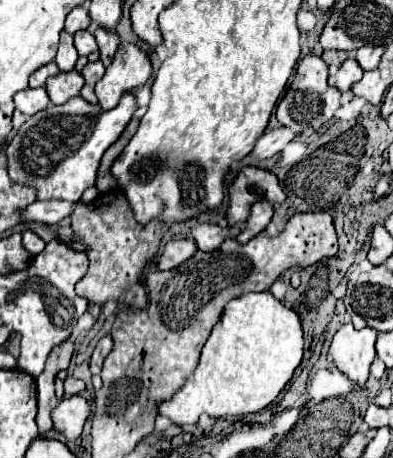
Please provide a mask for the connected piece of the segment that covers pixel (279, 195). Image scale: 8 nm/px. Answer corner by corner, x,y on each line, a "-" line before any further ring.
244,167
230,185
228,199
228,221
230,225
238,225
250,215
250,205
254,205
254,201
266,199
274,205
284,205
288,197
274,173
258,167

